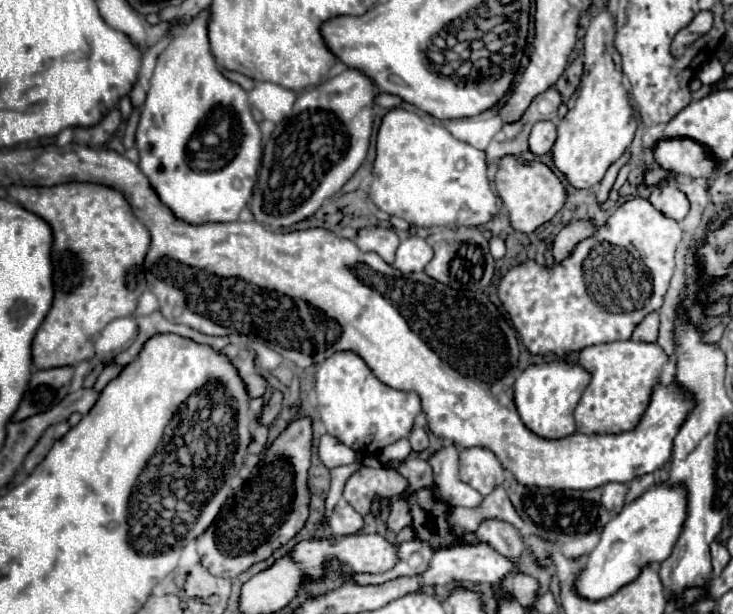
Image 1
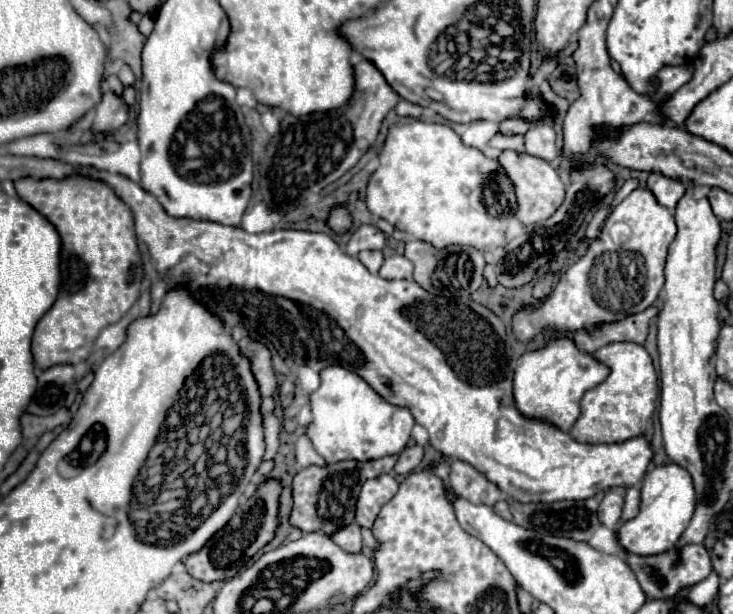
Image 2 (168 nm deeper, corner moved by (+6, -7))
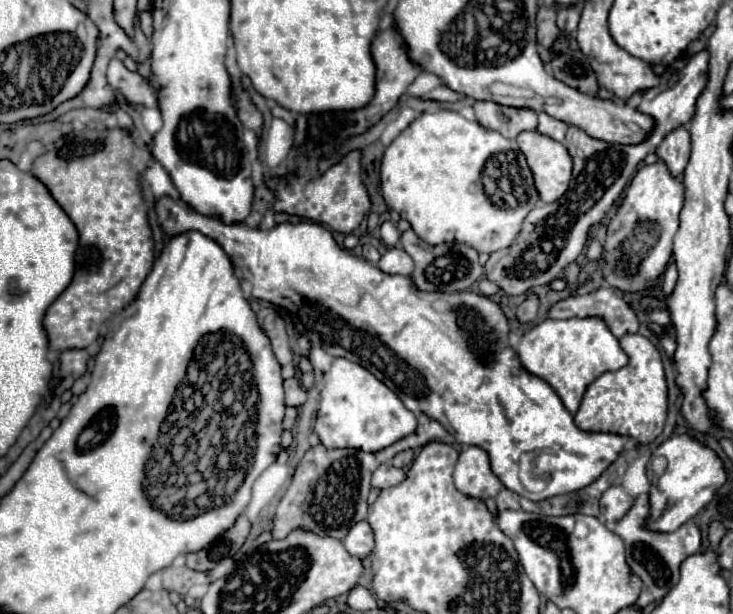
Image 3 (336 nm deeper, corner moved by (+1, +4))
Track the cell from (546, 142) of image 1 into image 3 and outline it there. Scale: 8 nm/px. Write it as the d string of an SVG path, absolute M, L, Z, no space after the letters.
M538 113L538 117L540 117L540 123L538 123L538 133L542 133L542 135L548 135L548 137L552 137L552 139L556 139L556 141L564 141L564 137L566 137L566 131L568 131L568 123L564 123L564 121L558 121L558 119L554 119L554 117L550 117L548 113Z

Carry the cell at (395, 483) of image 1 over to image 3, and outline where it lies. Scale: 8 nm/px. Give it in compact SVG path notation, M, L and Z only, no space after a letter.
M380 465L372 475L372 487L388 489L388 487L400 485L404 479L406 479L404 469L396 469L392 465Z

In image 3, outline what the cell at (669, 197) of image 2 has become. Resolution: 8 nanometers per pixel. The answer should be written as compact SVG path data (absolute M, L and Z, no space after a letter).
M684 125L676 127L672 133L668 133L664 137L664 141L658 147L658 157L660 161L664 161L670 169L670 173L674 173L676 177L684 173L686 163L690 159L690 133Z

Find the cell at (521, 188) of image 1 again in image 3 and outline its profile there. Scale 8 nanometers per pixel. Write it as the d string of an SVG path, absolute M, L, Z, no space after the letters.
M538 131L520 133L516 141L534 173L540 199L544 203L558 201L566 193L572 177L572 157L568 149Z

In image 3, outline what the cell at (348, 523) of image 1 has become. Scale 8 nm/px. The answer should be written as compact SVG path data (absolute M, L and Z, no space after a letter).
M360 521L358 525L354 525L354 529L350 529L350 533L344 539L344 547L352 557L358 557L358 559L364 559L366 555L372 553L374 533L368 521Z

